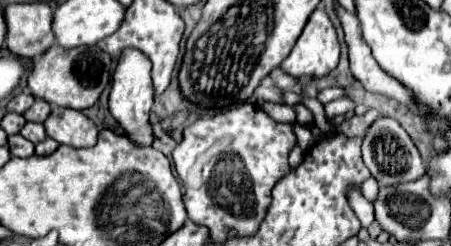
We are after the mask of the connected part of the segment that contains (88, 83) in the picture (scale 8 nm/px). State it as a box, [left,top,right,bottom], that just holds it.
[28,44,114,110]

